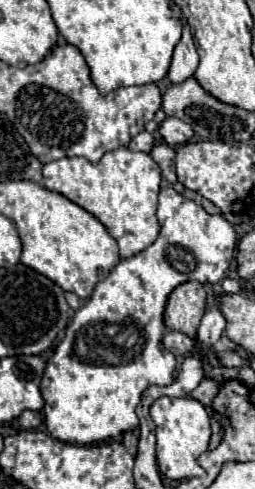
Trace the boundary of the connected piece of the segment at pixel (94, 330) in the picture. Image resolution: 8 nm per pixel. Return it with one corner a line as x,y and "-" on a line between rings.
172,187
160,189
158,221
162,225
158,239
138,255
122,259
110,275
96,285
92,297
76,311
62,341
48,357
40,385
46,401
42,411
48,433
60,441
88,445
110,441
120,437
120,433
136,429
136,405
140,403
142,391
150,385
170,385
174,381
176,357
162,347
162,335
166,333
162,315
168,295
186,281
218,283
226,277
236,249
236,231
232,223
226,223
222,215
208,215
200,205
182,197

